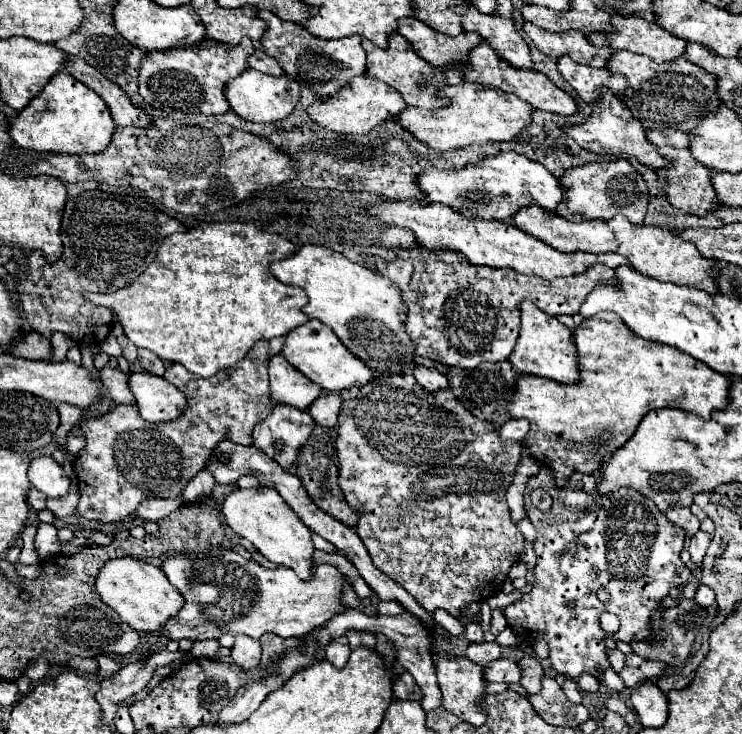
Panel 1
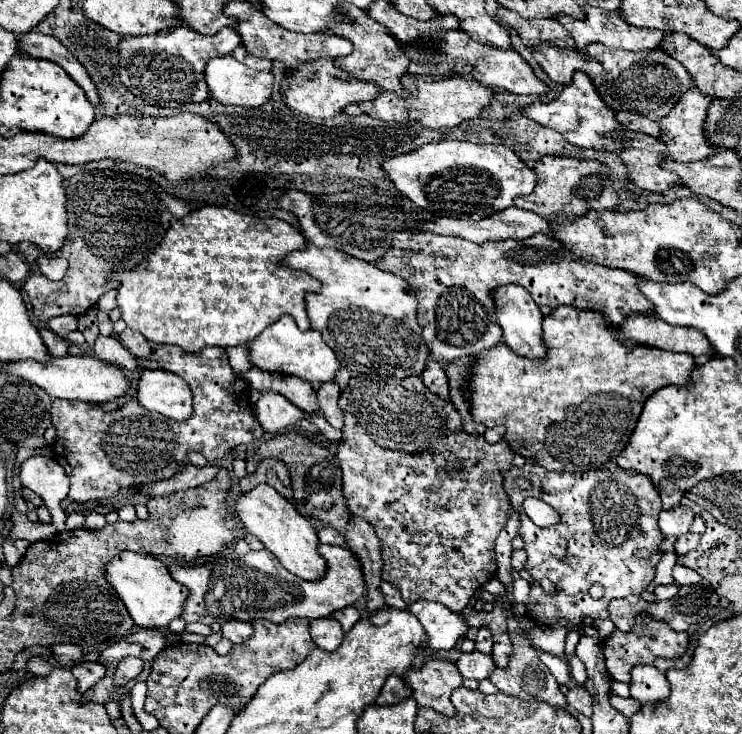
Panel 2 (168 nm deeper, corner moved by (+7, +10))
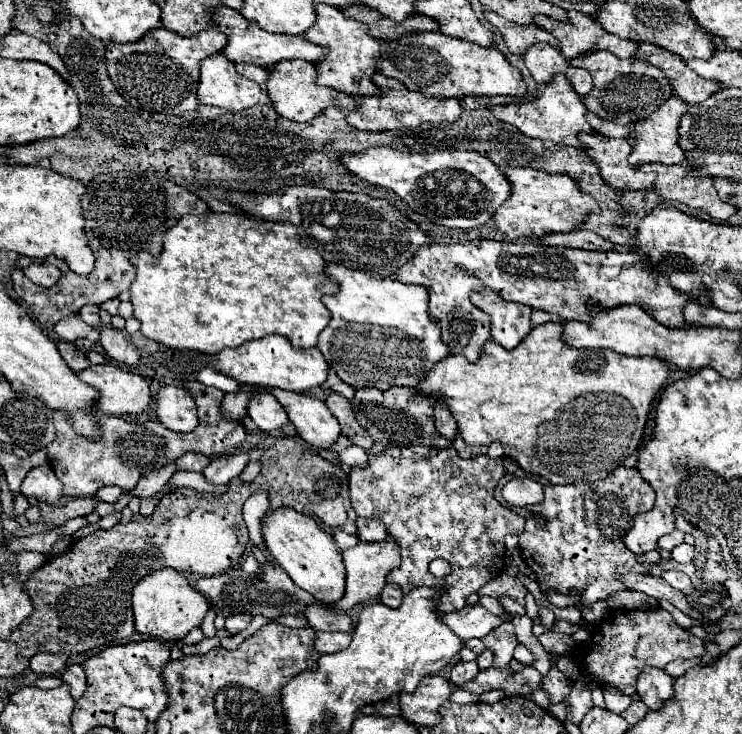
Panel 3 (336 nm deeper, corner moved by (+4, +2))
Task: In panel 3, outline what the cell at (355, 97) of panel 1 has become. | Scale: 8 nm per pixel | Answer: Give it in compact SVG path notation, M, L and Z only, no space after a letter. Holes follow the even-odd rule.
M285 60L281 64L275 64L271 78L267 82L267 90L277 114L295 122L309 122L319 114L323 114L323 110L329 106L337 106L341 110L355 110L357 106L357 100L353 96L345 92L335 92L335 88L325 88L317 84L315 66L303 60Z

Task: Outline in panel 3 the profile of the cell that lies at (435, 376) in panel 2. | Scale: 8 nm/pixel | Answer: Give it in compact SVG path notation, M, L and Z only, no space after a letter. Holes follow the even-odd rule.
M439 400L433 402L433 408L435 408L435 426L439 434L453 440L457 434L457 424L455 424L455 418L451 416L451 410L447 408L445 402L439 402Z

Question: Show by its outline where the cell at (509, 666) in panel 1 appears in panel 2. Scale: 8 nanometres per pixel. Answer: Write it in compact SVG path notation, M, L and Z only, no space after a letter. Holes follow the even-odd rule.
M470 652L470 654L462 654L456 662L458 672L464 678L474 678L474 680L484 680L492 674L492 656L488 654L480 654L480 652Z

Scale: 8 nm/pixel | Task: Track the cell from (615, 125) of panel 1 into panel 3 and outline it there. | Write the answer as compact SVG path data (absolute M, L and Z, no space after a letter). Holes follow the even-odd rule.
M559 74L553 78L551 84L541 86L539 94L531 100L531 102L523 102L523 104L507 104L507 106L493 106L491 112L507 122L517 126L525 136L531 138L541 138L541 140L553 140L557 144L563 146L575 146L575 148L583 148L583 144L579 142L579 134L595 134L595 130L591 128L591 124L587 122L587 108L583 104L583 96L579 96L573 88L573 84L567 80L565 74Z

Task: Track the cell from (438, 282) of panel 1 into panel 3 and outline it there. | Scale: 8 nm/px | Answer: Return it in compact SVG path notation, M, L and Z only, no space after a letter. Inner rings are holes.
M465 240L455 244L431 244L419 248L419 252L397 270L395 278L403 284L419 284L427 288L429 292L429 312L431 320L441 326L441 336L447 348L451 348L453 354L465 356L469 362L479 360L483 354L483 346L491 340L491 322L489 316L479 310L475 304L471 304L471 292L481 290L493 290L501 298L509 302L527 304L531 308L549 312L553 316L559 316L563 320L579 320L579 322L591 322L591 304L597 304L599 308L615 308L615 306L641 306L649 316L653 316L657 322L669 326L669 328L683 328L687 326L683 320L683 306L691 300L707 304L703 298L689 298L687 294L677 292L669 286L667 278L649 268L647 258L639 252L595 252L595 250L575 250L575 248L563 248L563 246L543 246L543 244L517 244L517 242L495 242L495 240Z

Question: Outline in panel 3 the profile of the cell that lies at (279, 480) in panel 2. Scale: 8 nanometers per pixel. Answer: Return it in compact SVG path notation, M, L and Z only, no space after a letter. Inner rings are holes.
M257 492L257 494L249 496L249 500L245 502L245 506L242 509L245 524L249 528L251 542L255 546L259 546L267 558L271 558L269 552L265 552L265 544L263 544L263 536L261 536L261 524L259 524L261 516L267 510L269 510L269 496L267 496L267 492Z

